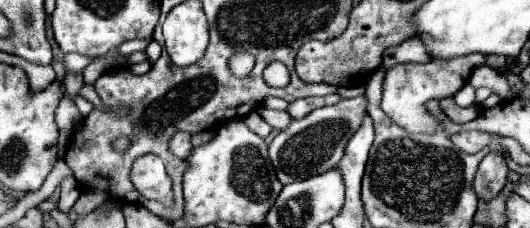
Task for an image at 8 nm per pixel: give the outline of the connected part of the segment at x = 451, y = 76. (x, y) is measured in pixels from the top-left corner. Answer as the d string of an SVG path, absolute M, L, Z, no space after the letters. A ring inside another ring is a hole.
M475 52L451 60L437 60L427 64L413 64L413 62L395 64L387 70L385 76L381 108L397 126L407 130L409 134L435 134L441 130L441 126L435 120L435 116L427 112L425 104L435 98L451 98L457 90L461 90L467 84L471 70L475 70L481 64L485 64L485 58L483 54L475 54Z

